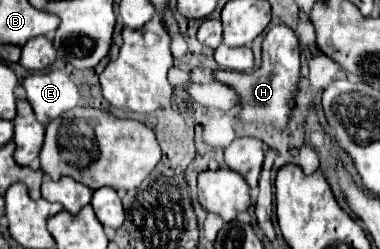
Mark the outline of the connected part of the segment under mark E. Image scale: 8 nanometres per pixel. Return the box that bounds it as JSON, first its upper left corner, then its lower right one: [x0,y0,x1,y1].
[22,69,80,125]

